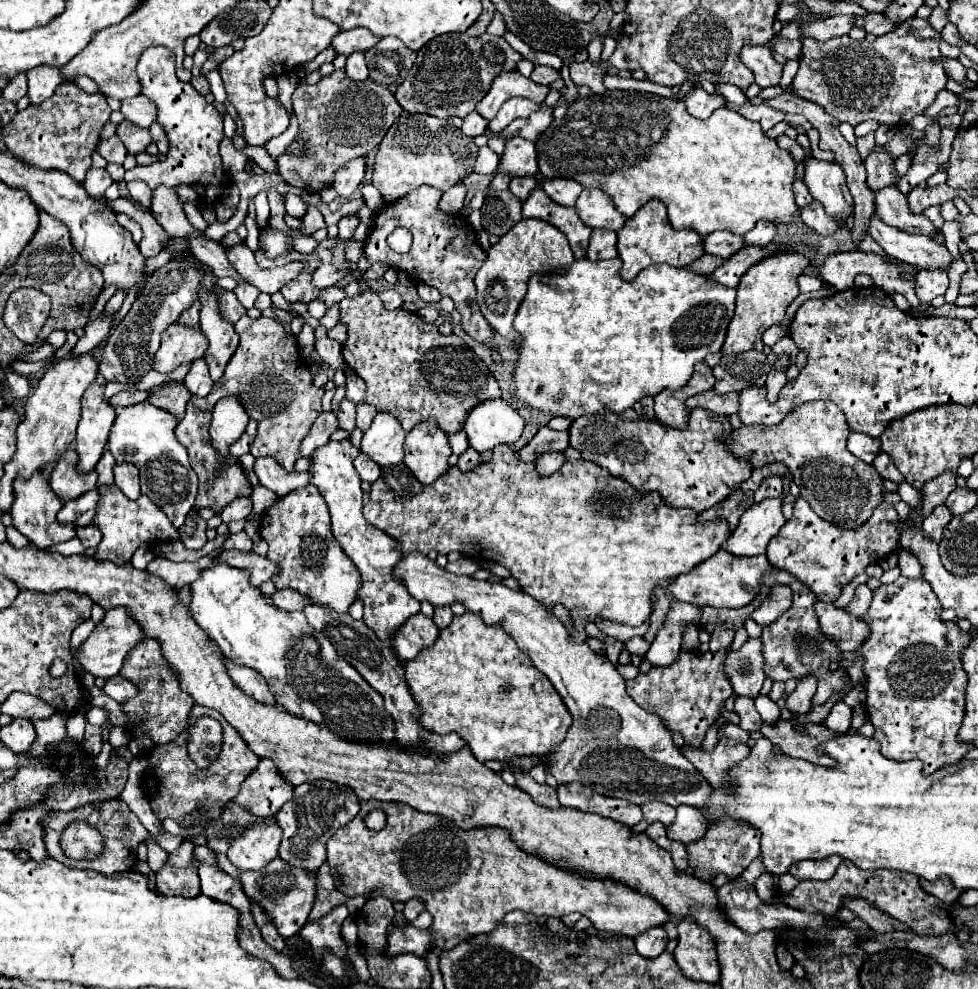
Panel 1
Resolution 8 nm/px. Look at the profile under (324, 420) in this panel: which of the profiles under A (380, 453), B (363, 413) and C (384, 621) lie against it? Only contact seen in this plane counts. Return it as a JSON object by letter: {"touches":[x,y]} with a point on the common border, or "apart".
{"A":"apart","B":"apart","C":{"touches":[318,447]}}

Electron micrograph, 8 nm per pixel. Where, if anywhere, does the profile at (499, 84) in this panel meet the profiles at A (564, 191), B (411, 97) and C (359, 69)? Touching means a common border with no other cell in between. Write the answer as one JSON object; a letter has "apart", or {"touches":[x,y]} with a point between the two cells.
{"A":"apart","B":{"touches":[490,86]},"C":"apart"}

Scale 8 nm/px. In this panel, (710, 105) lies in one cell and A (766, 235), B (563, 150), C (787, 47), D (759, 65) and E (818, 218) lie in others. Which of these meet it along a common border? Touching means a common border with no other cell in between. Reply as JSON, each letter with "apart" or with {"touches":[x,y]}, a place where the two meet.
{"A":"apart","B":{"touches":[696,116]},"C":"apart","D":"apart","E":"apart"}

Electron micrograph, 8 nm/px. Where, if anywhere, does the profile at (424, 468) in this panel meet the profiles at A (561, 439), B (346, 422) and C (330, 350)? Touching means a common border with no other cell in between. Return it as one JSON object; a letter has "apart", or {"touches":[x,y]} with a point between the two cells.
{"A":"apart","B":"apart","C":"apart"}

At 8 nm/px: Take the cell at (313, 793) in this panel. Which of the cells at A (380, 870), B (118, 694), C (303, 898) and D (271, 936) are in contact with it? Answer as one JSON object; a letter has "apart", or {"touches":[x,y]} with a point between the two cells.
{"A":{"touches":[326,844]},"B":"apart","C":{"touches":[295,866]},"D":"apart"}

